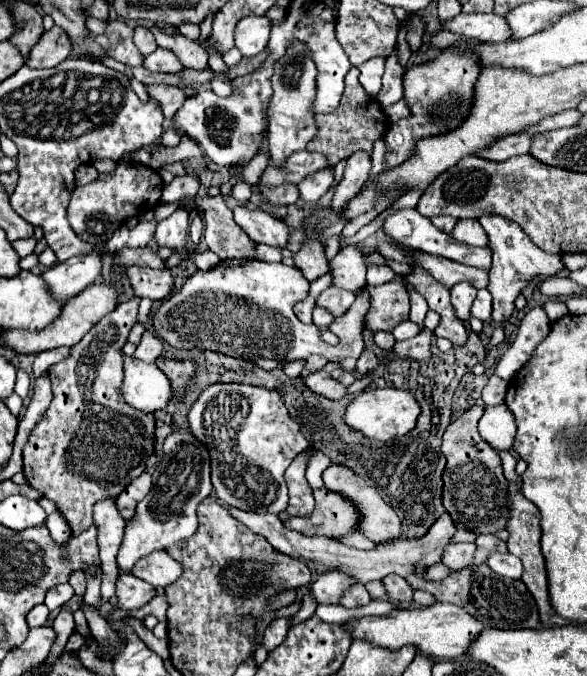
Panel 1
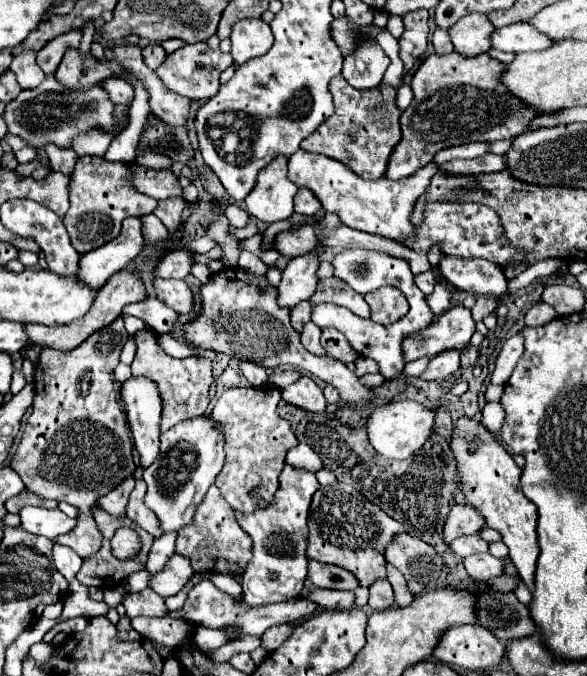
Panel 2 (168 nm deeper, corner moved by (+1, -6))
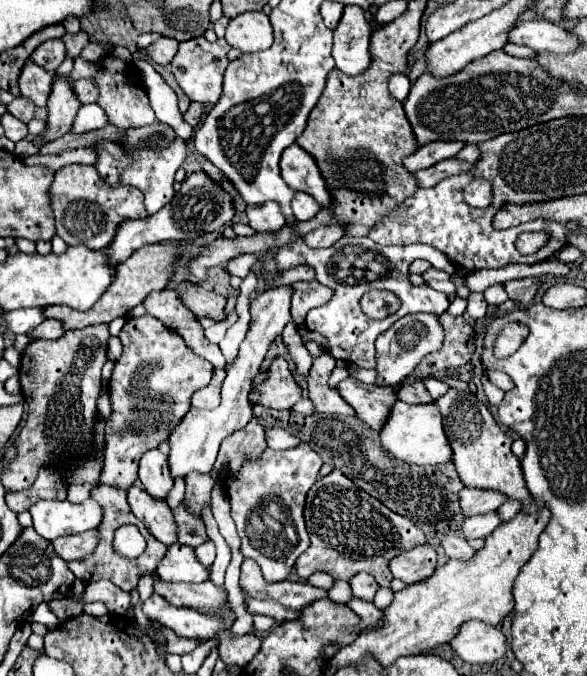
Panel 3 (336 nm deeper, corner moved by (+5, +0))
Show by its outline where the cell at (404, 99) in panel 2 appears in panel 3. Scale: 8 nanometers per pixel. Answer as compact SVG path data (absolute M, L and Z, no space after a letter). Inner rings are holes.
M394 73L394 75L390 75L388 87L390 87L390 93L398 101L404 101L408 97L408 91L410 91L410 79L404 73Z

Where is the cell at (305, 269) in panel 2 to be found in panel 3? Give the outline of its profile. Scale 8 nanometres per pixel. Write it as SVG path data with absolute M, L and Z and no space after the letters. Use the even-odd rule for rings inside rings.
M278 287L278 289L268 289L260 293L252 303L250 303L250 327L246 333L246 339L240 345L238 357L226 371L226 379L222 385L222 403L212 409L190 409L188 415L182 419L182 423L174 429L174 433L168 439L170 445L170 471L172 477L186 477L190 471L200 471L200 473L210 473L212 465L218 455L218 447L222 439L232 435L234 431L246 427L246 423L252 419L252 405L248 401L248 393L252 389L252 379L258 375L262 361L266 357L268 345L282 335L282 329L290 321L290 297L292 297L292 287Z

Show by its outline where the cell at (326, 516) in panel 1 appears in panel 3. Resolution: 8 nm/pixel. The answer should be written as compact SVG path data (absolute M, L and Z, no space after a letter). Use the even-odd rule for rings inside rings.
M334 469L326 477L320 477L314 483L314 487L308 491L306 507L304 507L304 519L306 519L306 527L308 527L308 533L310 533L310 547L308 547L308 551L304 551L296 559L296 565L294 565L296 573L300 575L300 579L308 579L312 573L324 571L324 573L332 575L334 579L346 579L348 581L356 573L366 571L378 581L380 587L390 587L390 569L388 569L390 559L398 557L402 551L410 551L416 545L424 545L426 543L426 537L420 531L420 527L416 527L410 519L390 511L378 499L366 495L366 491L358 489L338 469Z

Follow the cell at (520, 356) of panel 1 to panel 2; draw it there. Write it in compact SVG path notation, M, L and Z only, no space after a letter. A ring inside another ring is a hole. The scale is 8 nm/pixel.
M518 333L504 343L504 347L496 359L496 369L494 369L490 383L504 385L510 379L510 373L514 371L514 365L518 363L522 353L524 353L524 341L522 341L522 333Z

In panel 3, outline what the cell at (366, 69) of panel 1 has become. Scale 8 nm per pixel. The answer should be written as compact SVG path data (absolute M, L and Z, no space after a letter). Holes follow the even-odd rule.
M356 5L344 7L344 15L334 29L332 57L336 67L346 75L360 75L370 63L370 23Z

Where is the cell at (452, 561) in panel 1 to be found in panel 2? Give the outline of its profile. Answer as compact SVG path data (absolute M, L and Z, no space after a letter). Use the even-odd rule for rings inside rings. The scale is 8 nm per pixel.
M466 535L466 537L458 537L456 541L452 541L450 545L452 553L460 559L474 555L474 553L486 553L488 551L488 543L482 541L478 535Z

